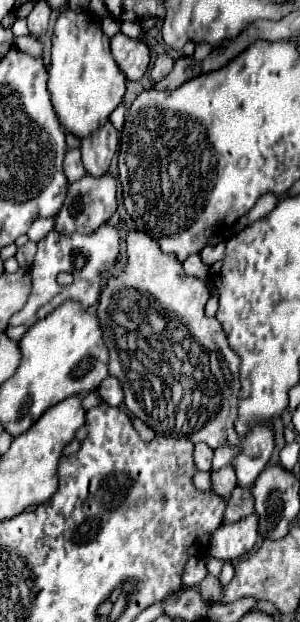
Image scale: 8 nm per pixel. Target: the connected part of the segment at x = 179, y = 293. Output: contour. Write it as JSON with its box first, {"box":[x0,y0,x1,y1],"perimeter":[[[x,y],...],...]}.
{"box":[98,232,274,488],"perimeter":[[[128,232],[128,266],[124,272],[112,276],[100,294],[98,318],[104,332],[104,342],[110,350],[112,376],[124,390],[124,406],[140,418],[158,436],[186,438],[192,444],[208,444],[212,450],[220,444],[240,444],[242,454],[234,458],[232,466],[238,476],[238,486],[250,488],[258,474],[266,468],[274,450],[274,432],[266,424],[250,426],[246,436],[238,436],[234,420],[238,418],[238,374],[240,360],[230,348],[226,334],[216,318],[206,318],[204,304],[208,300],[208,280],[198,280],[184,274],[176,256],[162,254],[158,244],[144,232]]]}

